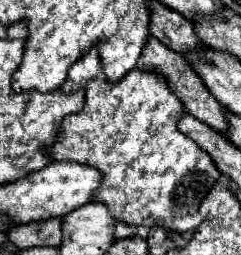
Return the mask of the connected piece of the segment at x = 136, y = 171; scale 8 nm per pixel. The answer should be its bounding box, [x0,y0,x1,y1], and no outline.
[46,49,220,231]

